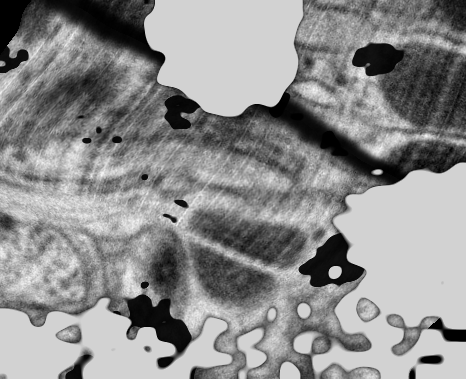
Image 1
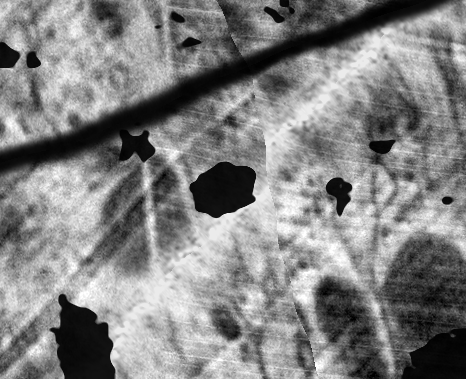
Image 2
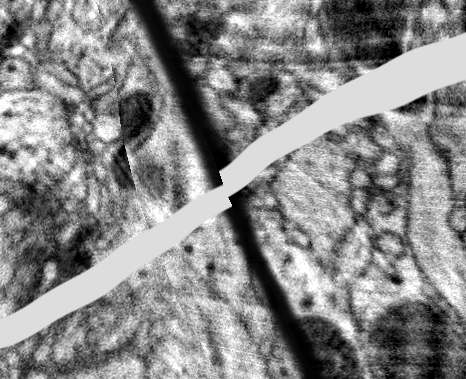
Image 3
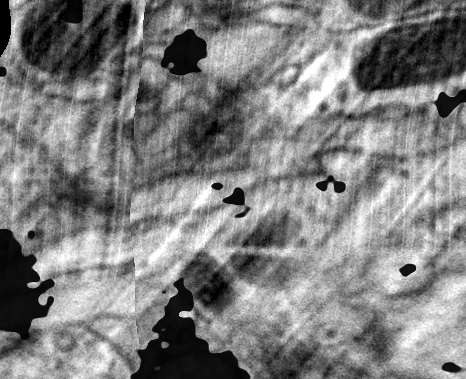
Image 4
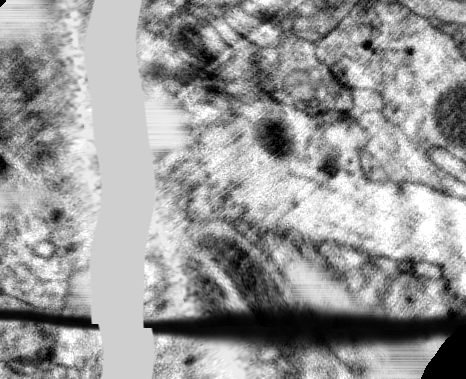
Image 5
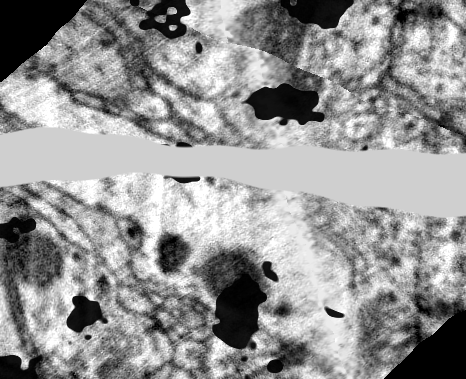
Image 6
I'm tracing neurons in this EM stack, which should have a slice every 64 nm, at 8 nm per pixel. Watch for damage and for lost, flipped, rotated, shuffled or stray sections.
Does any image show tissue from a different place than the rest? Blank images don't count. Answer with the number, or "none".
none

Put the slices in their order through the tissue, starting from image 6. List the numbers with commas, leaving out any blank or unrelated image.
6, 5, 2, 1, 4, 3

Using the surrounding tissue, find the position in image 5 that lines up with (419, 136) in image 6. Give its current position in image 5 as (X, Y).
(33, 282)

